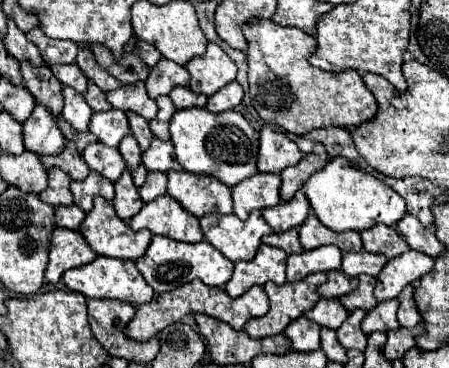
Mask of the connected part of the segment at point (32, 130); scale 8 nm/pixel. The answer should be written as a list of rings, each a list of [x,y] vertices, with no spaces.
[[[35,106],[33,114],[23,124],[25,148],[43,156],[43,154],[59,154],[65,146],[65,136],[57,126],[57,118],[45,110],[45,106]]]

